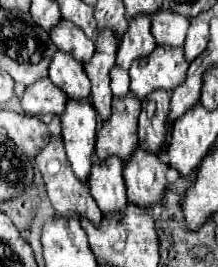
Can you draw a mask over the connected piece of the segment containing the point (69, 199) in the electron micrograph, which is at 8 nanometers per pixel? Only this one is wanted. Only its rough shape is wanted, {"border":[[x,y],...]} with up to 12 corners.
{"border":[[62,140],[38,154],[48,198],[62,218],[102,212],[90,188],[76,180]]}

